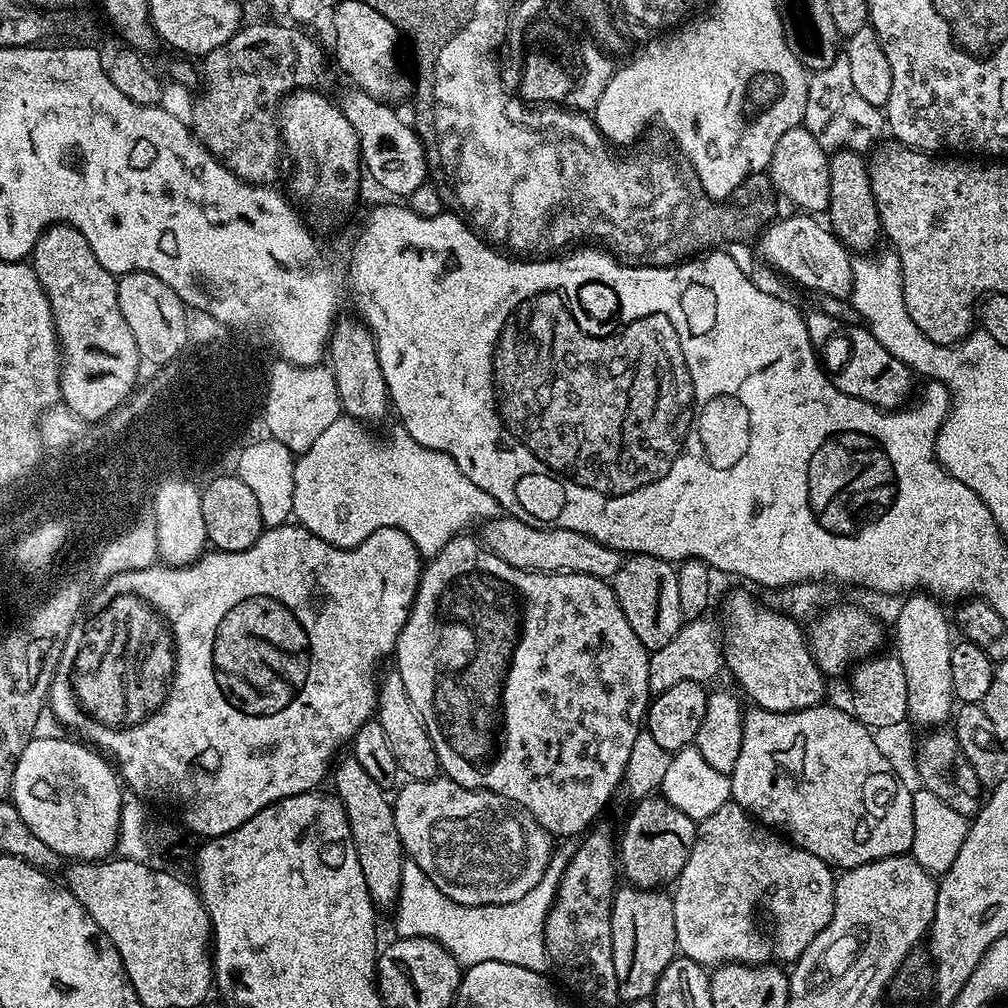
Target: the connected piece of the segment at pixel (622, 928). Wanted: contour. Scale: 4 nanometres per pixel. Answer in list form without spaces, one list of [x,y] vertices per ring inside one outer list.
[[[617,887],[612,898],[612,957],[621,1001],[651,997],[662,970],[666,970],[677,955],[671,895],[654,888]]]

